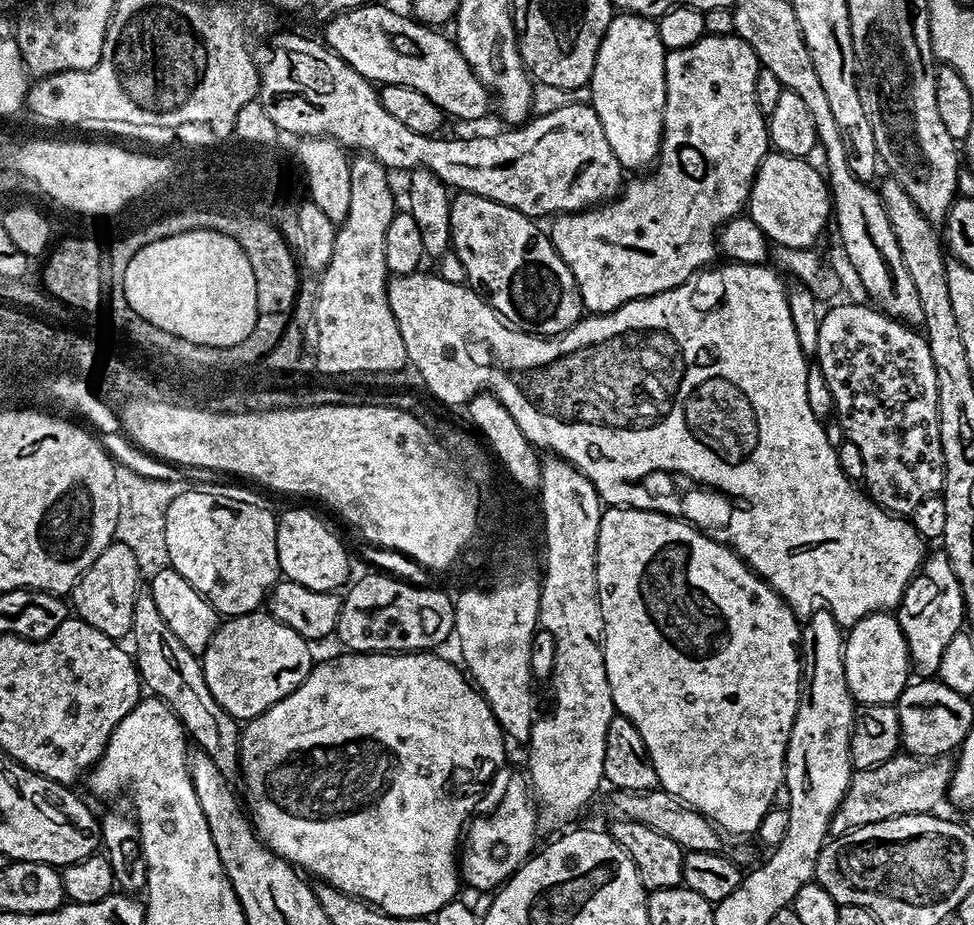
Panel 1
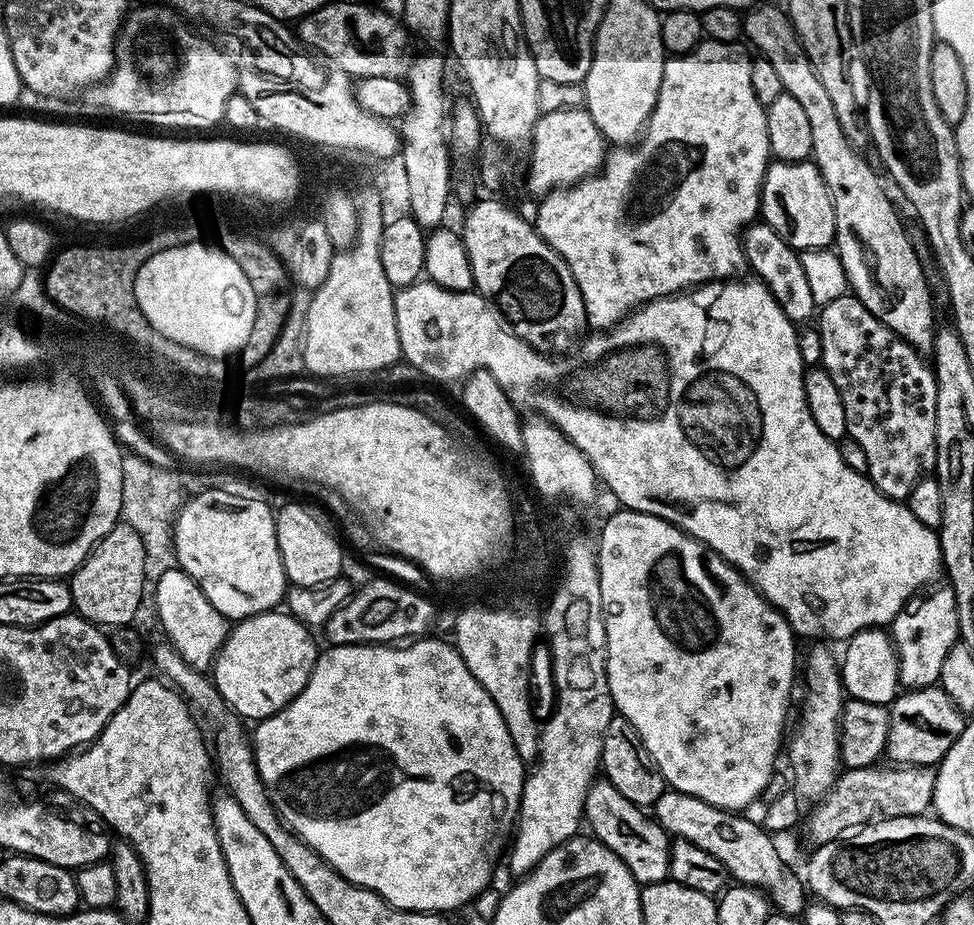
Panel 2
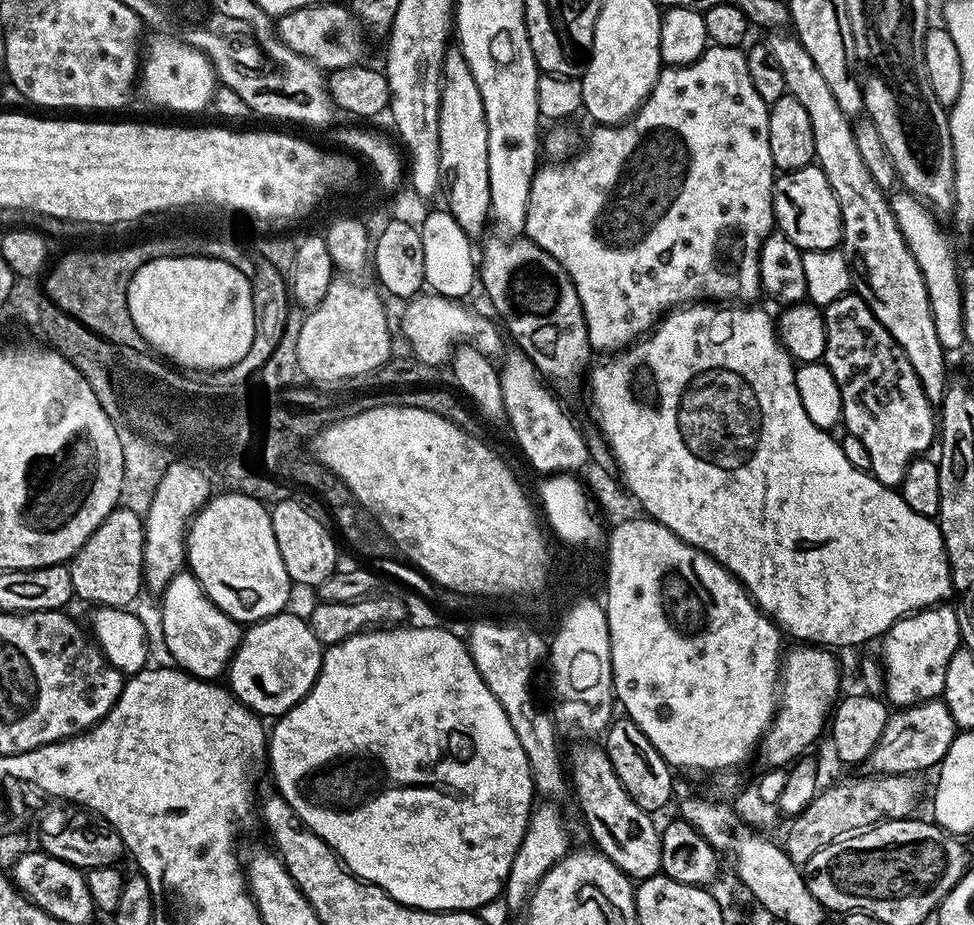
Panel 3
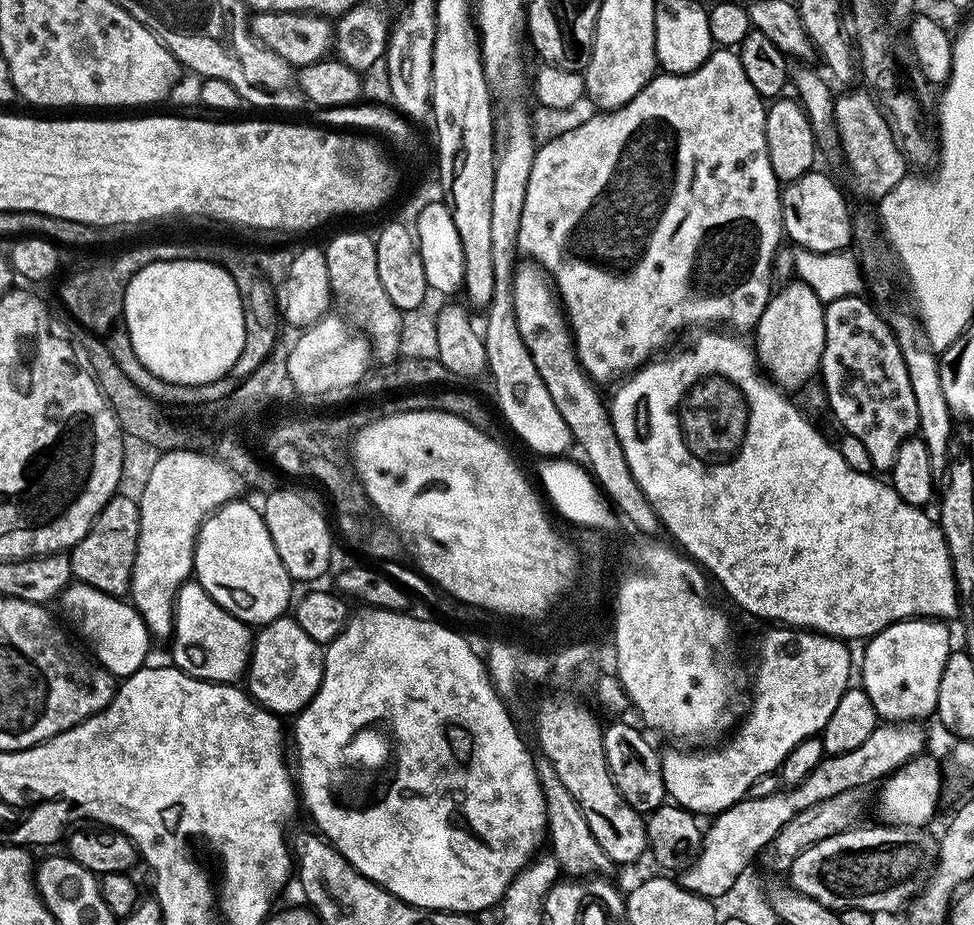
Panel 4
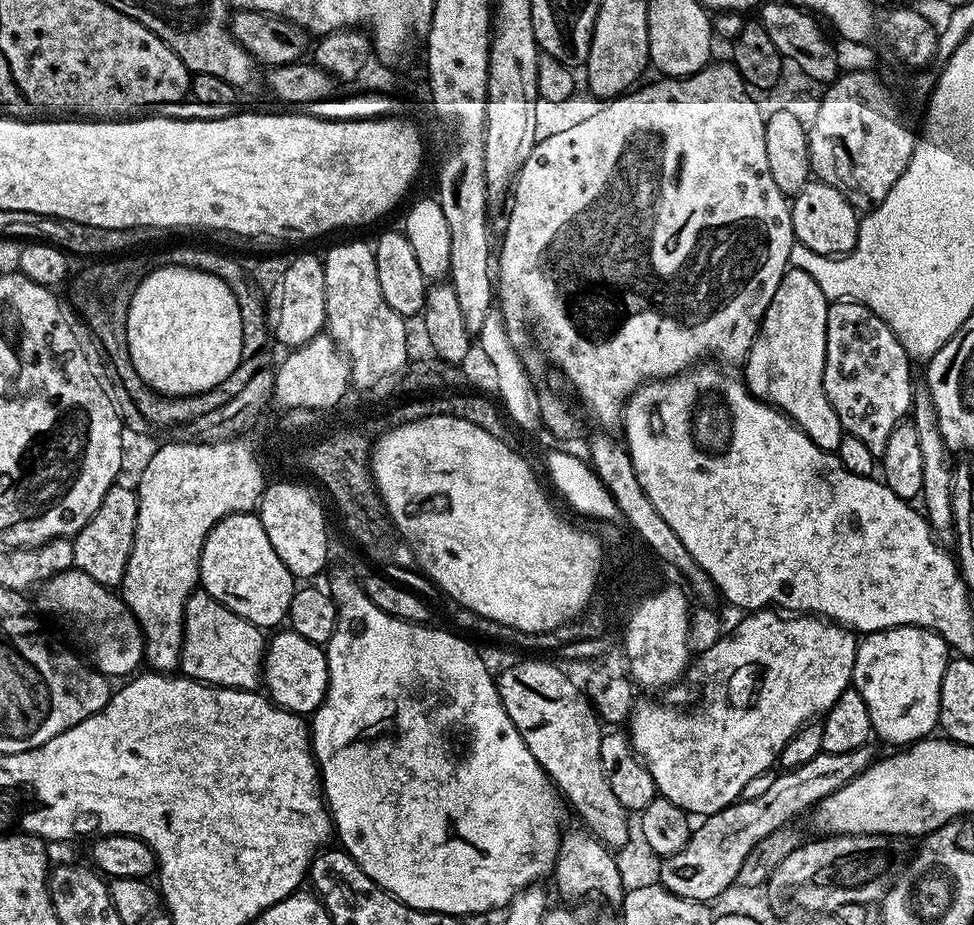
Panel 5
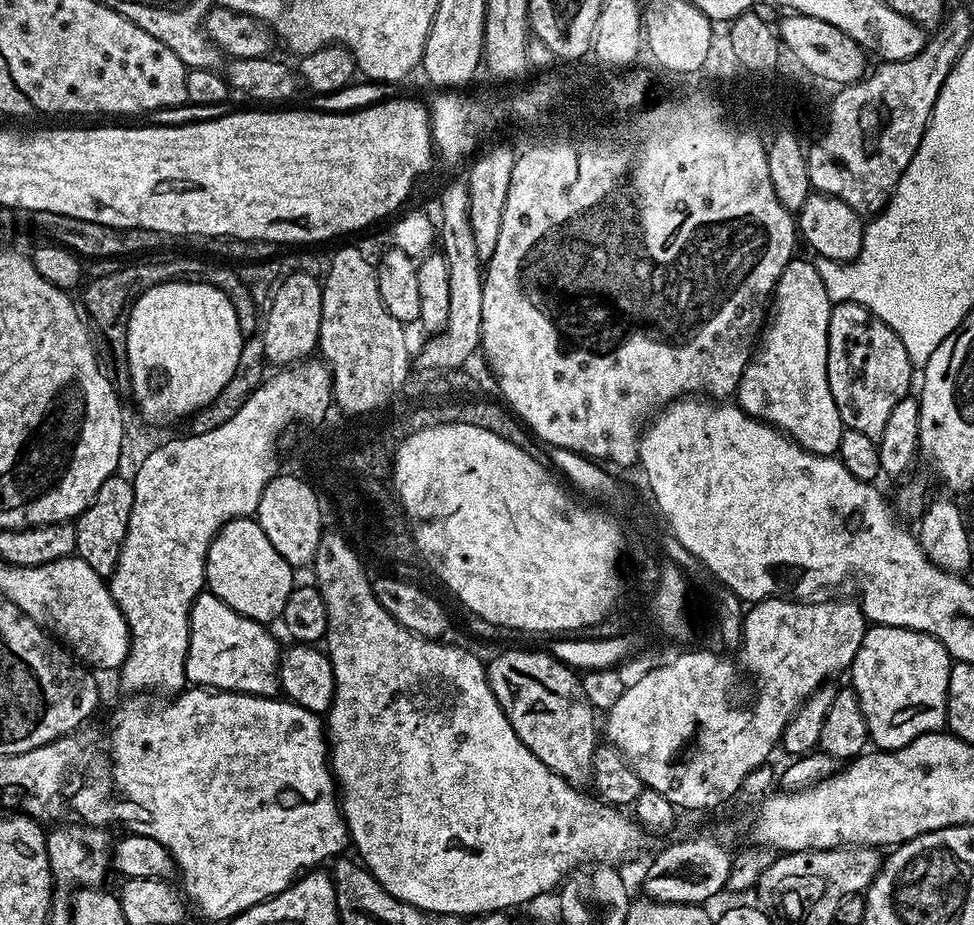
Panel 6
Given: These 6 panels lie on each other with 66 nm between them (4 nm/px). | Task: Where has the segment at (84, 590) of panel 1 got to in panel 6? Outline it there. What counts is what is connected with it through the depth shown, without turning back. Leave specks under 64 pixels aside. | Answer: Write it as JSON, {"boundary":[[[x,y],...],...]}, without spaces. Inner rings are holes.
{"boundary":[[[115,475],[102,482],[98,494],[94,494],[94,502],[81,516],[76,517],[76,551],[94,574],[108,578],[118,566],[118,558],[122,554],[122,542],[126,538],[126,530],[130,526],[130,510],[134,510],[134,490],[132,481]]]}

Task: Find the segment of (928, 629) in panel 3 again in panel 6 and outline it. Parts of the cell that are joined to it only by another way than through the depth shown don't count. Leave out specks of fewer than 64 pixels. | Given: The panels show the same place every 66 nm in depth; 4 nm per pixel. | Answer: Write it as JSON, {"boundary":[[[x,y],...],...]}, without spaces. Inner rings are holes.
{"boundary":[[[885,624],[869,627],[865,631],[862,646],[858,646],[858,654],[852,659],[850,687],[860,703],[871,743],[877,749],[905,748],[914,742],[914,738],[925,736],[927,732],[939,732],[945,727],[948,719],[948,675],[953,663],[946,646],[925,632]]]}

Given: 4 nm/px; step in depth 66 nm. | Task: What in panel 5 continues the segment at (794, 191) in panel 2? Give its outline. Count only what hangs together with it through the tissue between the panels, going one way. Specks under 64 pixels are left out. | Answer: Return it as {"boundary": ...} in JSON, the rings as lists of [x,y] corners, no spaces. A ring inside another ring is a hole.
{"boundary":[[[815,178],[809,179],[808,184],[791,197],[790,207],[795,243],[810,246],[810,250],[823,256],[842,256],[854,250],[861,217],[851,202],[838,190],[834,190],[834,186]]]}

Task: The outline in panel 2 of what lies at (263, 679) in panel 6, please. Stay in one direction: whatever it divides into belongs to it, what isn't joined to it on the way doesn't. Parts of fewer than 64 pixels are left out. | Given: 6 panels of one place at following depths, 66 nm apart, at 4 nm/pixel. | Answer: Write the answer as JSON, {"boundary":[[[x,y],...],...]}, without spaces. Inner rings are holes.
{"boundary":[[[180,567],[166,570],[155,580],[156,616],[164,627],[167,643],[178,650],[180,657],[191,668],[208,670],[213,660],[220,653],[220,647],[228,637],[230,621],[223,616],[213,604],[208,601],[206,594],[196,585],[194,578],[187,576]]]}

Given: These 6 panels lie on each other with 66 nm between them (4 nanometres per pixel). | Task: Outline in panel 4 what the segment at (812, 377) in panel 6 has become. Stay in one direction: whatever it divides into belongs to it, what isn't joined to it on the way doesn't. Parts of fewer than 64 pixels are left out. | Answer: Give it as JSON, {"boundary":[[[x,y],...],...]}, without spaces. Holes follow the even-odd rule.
{"boundary":[[[792,278],[773,291],[766,310],[757,322],[754,335],[754,351],[757,361],[773,384],[781,389],[800,388],[811,376],[820,371],[820,359],[824,349],[826,330],[824,329],[823,302],[801,280]]]}

